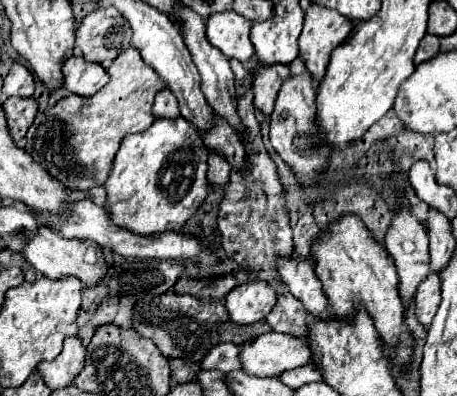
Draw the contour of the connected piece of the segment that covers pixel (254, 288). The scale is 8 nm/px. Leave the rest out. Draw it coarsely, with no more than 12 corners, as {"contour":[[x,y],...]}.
{"contour":[[265,281],[237,285],[227,297],[237,325],[261,321],[275,305]]}

